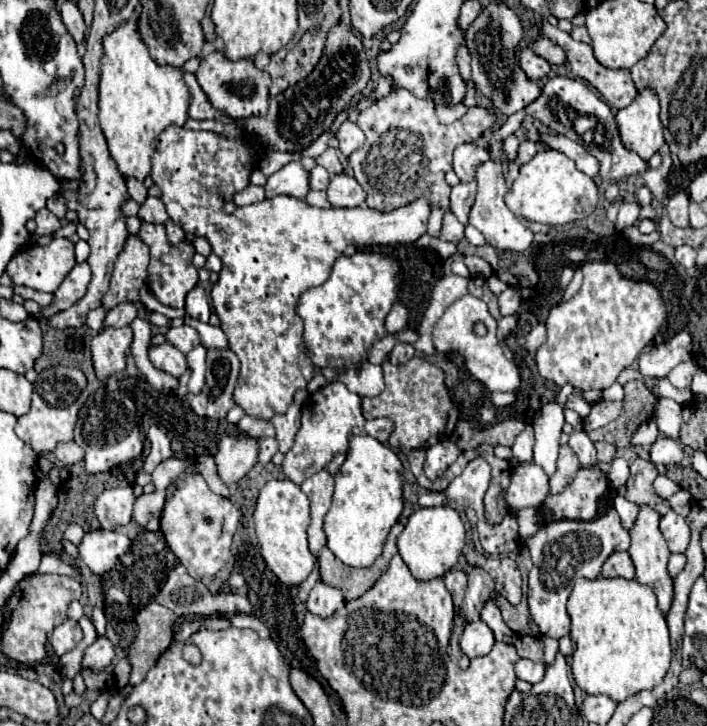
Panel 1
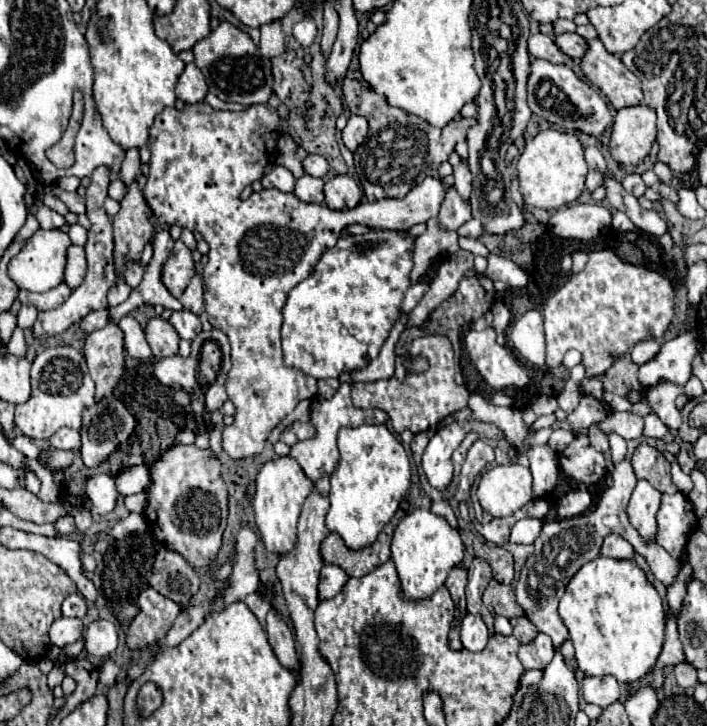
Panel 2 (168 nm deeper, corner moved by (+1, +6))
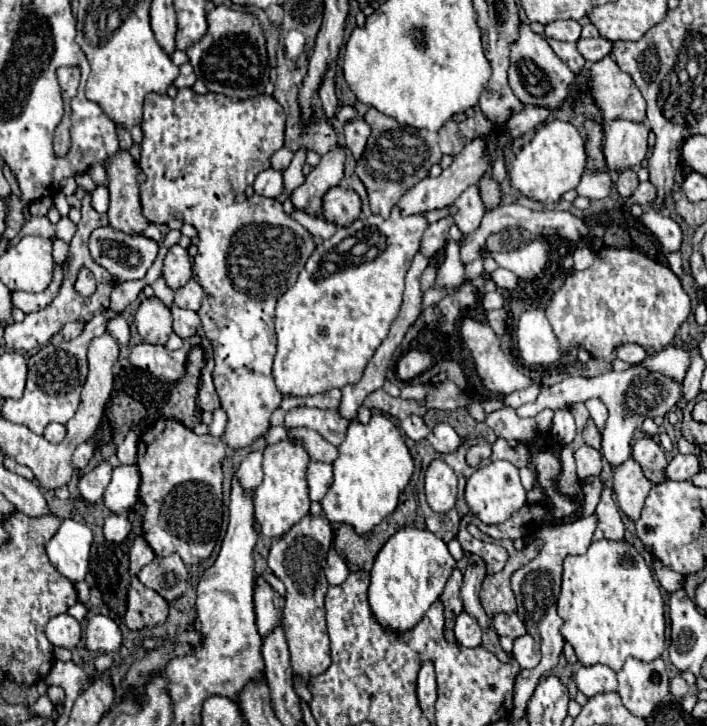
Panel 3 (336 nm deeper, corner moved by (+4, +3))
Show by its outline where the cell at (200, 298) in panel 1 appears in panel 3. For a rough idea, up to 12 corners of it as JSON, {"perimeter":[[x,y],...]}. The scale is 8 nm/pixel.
{"perimeter":[[192,278],[176,290],[178,308],[198,310],[204,288]]}

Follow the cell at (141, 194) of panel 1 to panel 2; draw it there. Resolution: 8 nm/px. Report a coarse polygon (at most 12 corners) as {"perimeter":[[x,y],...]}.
{"perimeter":[[139,151],[125,153],[119,179],[125,185],[141,175]]}

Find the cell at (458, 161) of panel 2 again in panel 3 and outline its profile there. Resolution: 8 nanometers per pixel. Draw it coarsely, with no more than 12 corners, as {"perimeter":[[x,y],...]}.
{"perimeter":[[476,186],[454,202],[462,244],[486,214]]}

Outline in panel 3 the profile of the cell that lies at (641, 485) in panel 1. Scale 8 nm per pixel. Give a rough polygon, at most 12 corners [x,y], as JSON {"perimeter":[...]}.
{"perimeter":[[638,438],[632,456],[646,478],[662,484],[668,464],[654,438]]}

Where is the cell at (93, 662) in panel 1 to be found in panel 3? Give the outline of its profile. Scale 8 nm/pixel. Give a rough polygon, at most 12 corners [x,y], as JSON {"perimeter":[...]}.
{"perimeter":[[102,614],[88,620],[86,648],[112,652],[122,644],[120,626]]}

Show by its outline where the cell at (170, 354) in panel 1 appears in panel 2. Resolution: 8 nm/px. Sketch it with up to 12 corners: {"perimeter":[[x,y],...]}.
{"perimeter":[[149,319],[145,335],[155,357],[175,357],[179,335],[169,321]]}

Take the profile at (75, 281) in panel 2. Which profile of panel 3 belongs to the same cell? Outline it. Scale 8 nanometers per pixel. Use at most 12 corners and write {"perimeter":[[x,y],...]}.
{"perimeter":[[52,238],[52,256],[60,266],[66,262],[68,244]]}

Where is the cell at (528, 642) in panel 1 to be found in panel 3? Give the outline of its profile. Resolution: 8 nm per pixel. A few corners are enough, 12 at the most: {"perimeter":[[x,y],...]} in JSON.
{"perimeter":[[512,614],[492,616],[498,636],[518,638],[526,634],[522,620]]}

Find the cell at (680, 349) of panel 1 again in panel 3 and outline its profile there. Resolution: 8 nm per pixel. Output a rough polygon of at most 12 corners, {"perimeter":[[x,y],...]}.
{"perimeter":[[620,344],[616,356],[628,364],[640,364],[646,350],[638,344]]}

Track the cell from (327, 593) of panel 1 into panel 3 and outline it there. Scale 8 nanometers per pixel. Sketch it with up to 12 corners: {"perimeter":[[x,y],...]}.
{"perimeter":[[334,550],[328,552],[326,578],[330,586],[342,584],[350,570],[346,560]]}

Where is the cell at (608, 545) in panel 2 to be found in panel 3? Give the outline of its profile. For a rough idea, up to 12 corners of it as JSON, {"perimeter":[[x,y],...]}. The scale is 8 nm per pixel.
{"perimeter":[[612,490],[596,506],[594,540],[622,540],[624,524]]}

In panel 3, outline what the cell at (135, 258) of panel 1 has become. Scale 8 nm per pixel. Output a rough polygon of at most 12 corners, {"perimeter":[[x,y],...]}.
{"perimeter":[[128,150],[104,162],[110,226],[128,234],[148,226],[138,166]]}

